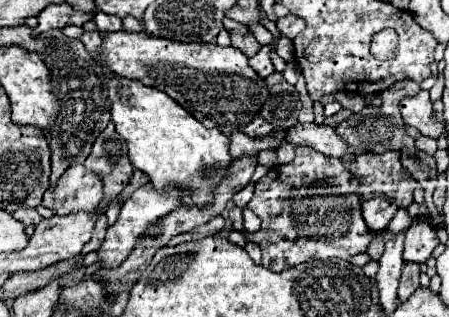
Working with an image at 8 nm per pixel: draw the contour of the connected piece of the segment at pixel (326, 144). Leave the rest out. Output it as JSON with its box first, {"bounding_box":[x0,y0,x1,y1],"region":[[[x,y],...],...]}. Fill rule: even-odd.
{"bounding_box":[285,123,347,157],"region":[[[297,123],[291,129],[285,129],[285,141],[293,145],[307,145],[327,157],[343,157],[347,143],[337,137],[333,127],[315,125],[315,123]]]}

